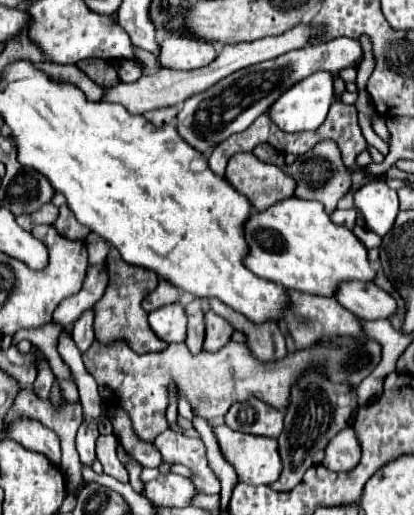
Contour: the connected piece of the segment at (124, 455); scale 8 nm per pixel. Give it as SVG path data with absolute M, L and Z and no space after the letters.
M119 442L117 449L119 459L129 472L129 483L132 488L140 495L144 495L144 484L140 480L140 474L142 470L141 464L137 462L131 454L129 454L122 444Z

